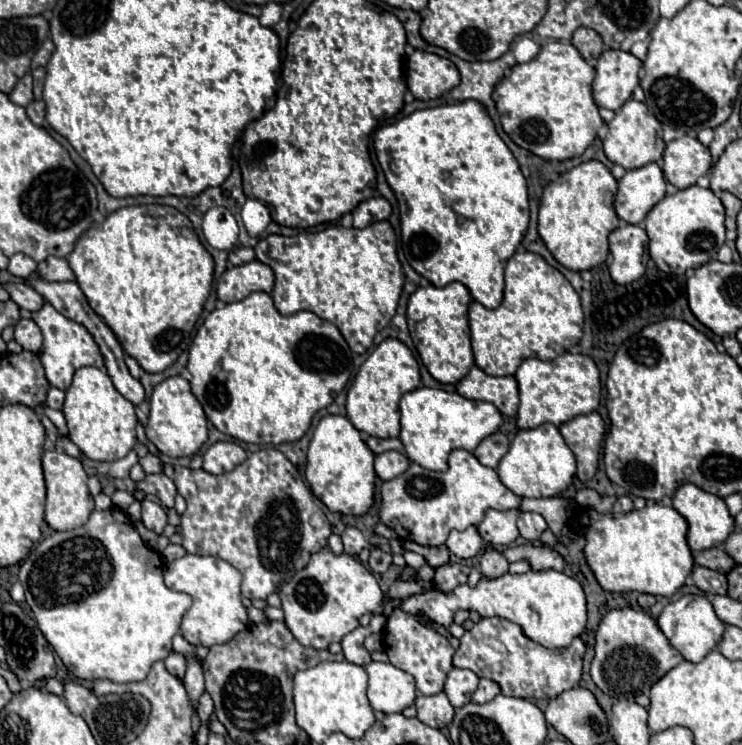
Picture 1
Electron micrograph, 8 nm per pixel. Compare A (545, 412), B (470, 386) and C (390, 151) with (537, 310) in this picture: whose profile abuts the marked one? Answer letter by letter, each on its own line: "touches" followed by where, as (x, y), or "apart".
A: touches (541, 359)
B: touches (490, 374)
C: touches (504, 285)

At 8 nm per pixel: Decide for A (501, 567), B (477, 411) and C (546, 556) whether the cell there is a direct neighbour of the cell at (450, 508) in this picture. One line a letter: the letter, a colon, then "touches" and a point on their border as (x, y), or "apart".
A: apart
B: touches (447, 460)
C: apart

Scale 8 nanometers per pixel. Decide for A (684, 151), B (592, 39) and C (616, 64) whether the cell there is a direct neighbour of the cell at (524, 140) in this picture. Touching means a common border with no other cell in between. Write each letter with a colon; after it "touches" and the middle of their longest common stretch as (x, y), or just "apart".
A: apart
B: touches (580, 53)
C: touches (592, 88)

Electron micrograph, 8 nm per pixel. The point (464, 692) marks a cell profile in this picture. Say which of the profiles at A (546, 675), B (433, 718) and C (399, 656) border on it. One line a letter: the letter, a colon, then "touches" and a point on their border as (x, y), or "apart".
A: touches (468, 669)
B: touches (448, 699)
C: touches (446, 678)

